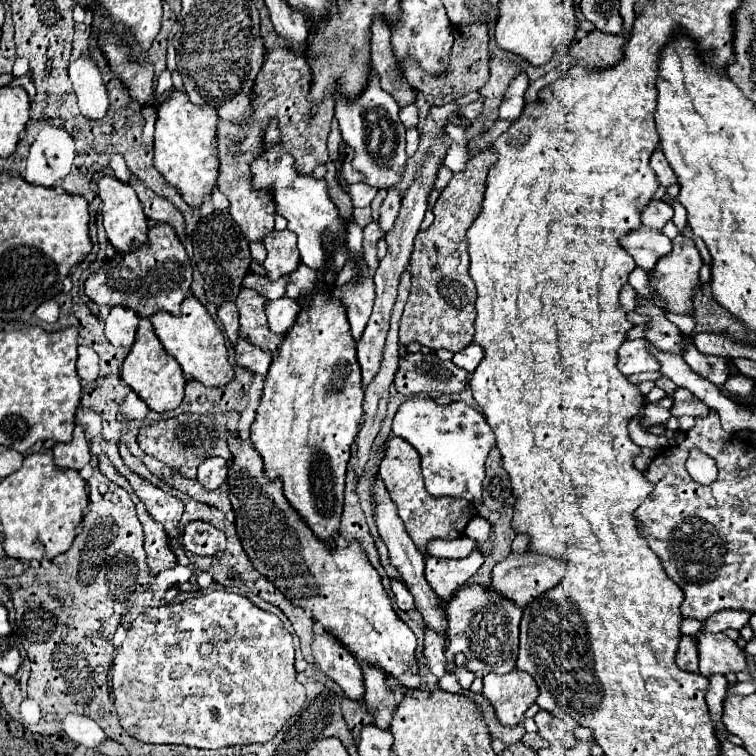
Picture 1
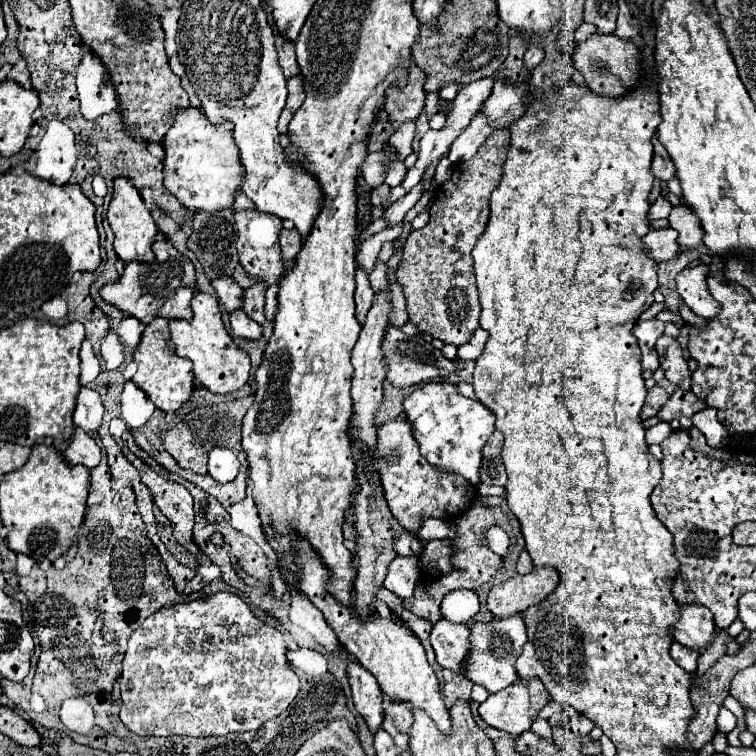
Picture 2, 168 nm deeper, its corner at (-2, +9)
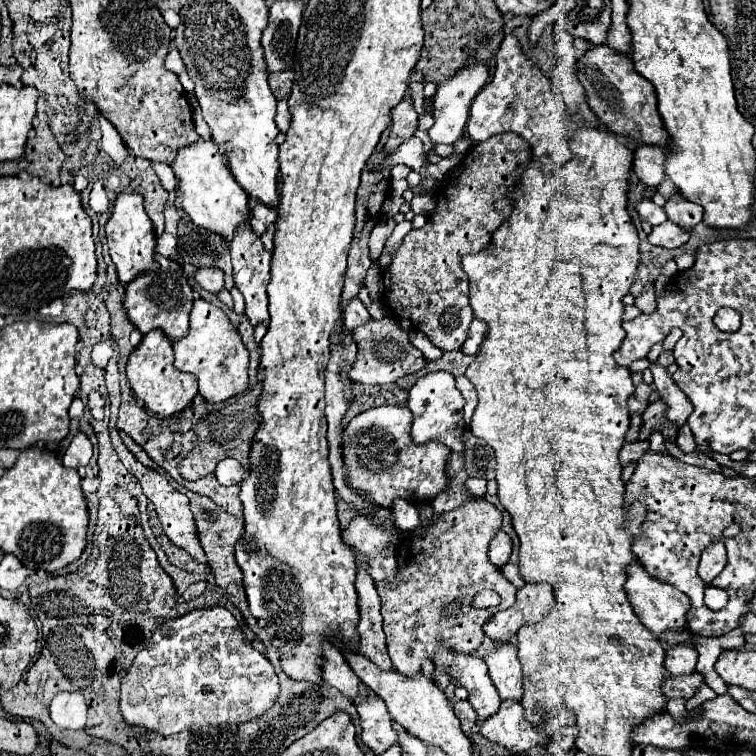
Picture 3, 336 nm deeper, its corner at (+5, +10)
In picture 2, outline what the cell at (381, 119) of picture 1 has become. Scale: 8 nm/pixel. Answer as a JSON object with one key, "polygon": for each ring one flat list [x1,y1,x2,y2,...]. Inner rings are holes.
{"polygon":[[395,159,395,161,389,165,389,173,387,173,387,177,385,177,385,183,387,183,389,187,397,187,397,185,403,183,405,173,407,173,405,165,403,165,399,159]]}

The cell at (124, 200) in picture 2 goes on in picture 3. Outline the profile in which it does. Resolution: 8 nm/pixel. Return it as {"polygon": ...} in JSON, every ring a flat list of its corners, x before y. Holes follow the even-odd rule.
{"polygon":[[120,192,116,196,112,214,110,214,108,224,106,224,106,238,108,238,110,258,116,264,118,278,120,278,120,282,124,286,142,272,158,270,158,264,152,258,154,256,154,246,156,246,154,226,152,226,152,220,148,218,148,214,144,212,144,202,142,202,142,198,138,194]]}

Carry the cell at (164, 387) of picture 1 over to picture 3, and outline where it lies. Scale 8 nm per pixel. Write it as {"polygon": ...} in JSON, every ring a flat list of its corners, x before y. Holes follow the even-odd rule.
{"polygon":[[152,330,142,338,140,346,132,350,132,354,128,356,128,364,126,364,126,376,128,376,128,382,132,384,134,394,144,402,144,406,150,412,156,412,166,418,184,410,198,392,198,382,194,374,176,370,172,362,174,362,172,342,164,338,164,332]]}

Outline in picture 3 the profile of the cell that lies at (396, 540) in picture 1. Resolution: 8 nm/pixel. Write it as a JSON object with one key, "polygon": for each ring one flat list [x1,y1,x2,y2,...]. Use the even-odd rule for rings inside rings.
{"polygon":[[440,646,440,650,436,650,434,666,468,690,468,702,474,706,480,722,500,708,502,700,482,658,476,658,474,654,456,654,454,650,448,650,448,646]]}

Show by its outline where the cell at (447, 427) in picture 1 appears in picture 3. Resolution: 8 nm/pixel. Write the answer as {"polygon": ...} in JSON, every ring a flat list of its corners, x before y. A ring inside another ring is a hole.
{"polygon":[[432,372,422,378,410,388,408,394,408,408,414,416,412,422,412,440,418,444,436,440,440,444,446,444,452,452,464,454,464,444,462,444,462,434,466,430,466,422,462,418,462,408,464,408,464,396,458,392,454,386,454,376,448,372]]}

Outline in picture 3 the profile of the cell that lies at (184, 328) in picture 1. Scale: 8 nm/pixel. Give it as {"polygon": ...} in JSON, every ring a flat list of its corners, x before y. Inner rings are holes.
{"polygon":[[198,298,190,312,190,332,180,340,172,340,174,366,198,378,198,392,208,402,224,402,248,388,248,350,228,316,214,304]]}

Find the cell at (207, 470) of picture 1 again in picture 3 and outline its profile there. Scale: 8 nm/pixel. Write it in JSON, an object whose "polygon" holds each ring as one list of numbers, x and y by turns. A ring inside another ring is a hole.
{"polygon":[[224,458,216,464,216,470,214,470,214,476,220,484,224,486,230,486,230,484,240,484,242,478,246,478,248,474,248,468,242,466,238,460,234,458]]}

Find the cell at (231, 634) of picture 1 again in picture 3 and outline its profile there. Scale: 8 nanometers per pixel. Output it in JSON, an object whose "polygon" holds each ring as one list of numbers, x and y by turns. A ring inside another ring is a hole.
{"polygon":[[210,606,210,608,202,608,202,610,192,610,184,616,178,618,170,618,166,622,162,622,156,632,152,634,152,638,148,640,148,644,144,646,144,650,140,650,140,654,136,654,132,666,126,670,124,678,122,678,122,688,120,688,120,712,124,716,124,722,128,726,138,726,144,730,154,730,160,734,178,734,184,730,190,730,192,726,220,726,220,724,242,724,248,722,252,718,258,718,262,714,266,714,274,704,276,698,280,694,280,684,278,684,278,676,270,664,270,660,266,656,262,656,252,642,246,638,246,634,242,632,242,628,238,626,236,618,232,616,230,610,226,610,224,606]]}

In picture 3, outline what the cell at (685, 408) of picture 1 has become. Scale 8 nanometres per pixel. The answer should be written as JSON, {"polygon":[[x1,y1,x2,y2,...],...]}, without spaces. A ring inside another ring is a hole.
{"polygon":[[656,400,656,402,652,402,652,404,646,408,646,412,642,414,644,426,642,426,640,438,648,438,648,436,650,436,652,432,656,432,656,430,662,430,664,436,668,436,668,438,672,438,672,440,676,438,678,428,674,426,674,430,672,430,672,422,668,422,668,418,664,418,664,406,666,406,666,402]]}

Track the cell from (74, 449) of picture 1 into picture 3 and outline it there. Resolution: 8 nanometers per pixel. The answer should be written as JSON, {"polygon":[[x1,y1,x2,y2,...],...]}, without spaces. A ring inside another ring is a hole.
{"polygon":[[78,432,74,436,74,440,70,442,62,462,66,468,80,468,80,466,86,466,90,462,90,458,92,458,92,444,86,438,86,434]]}

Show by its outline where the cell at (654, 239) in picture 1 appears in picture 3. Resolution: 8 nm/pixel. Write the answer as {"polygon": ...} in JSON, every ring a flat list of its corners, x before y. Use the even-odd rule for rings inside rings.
{"polygon":[[666,220,660,226,654,226,652,232,648,234,648,242,654,246,664,246,664,248,680,248,682,244,686,244,690,238,690,232,684,232,680,226,676,226,674,222]]}

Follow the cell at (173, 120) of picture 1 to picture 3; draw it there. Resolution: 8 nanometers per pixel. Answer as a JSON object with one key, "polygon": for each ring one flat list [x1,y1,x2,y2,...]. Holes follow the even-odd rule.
{"polygon":[[198,138,198,142,194,142,192,146,180,148,170,166,178,180,176,192,182,198,182,208,192,218,192,222,210,232,220,234,226,240,232,240,234,228,238,224,248,222,250,208,248,208,248,194,234,180,226,154,220,152,220,146,216,146,212,138,210,140]]}

